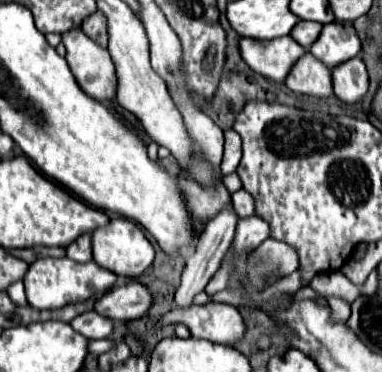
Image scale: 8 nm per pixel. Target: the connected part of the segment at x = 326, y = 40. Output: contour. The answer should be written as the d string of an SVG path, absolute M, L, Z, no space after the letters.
M329 23L323 27L317 43L309 49L311 55L315 55L321 63L325 63L329 69L357 57L361 53L359 37L353 29L353 25L341 25L341 23Z

